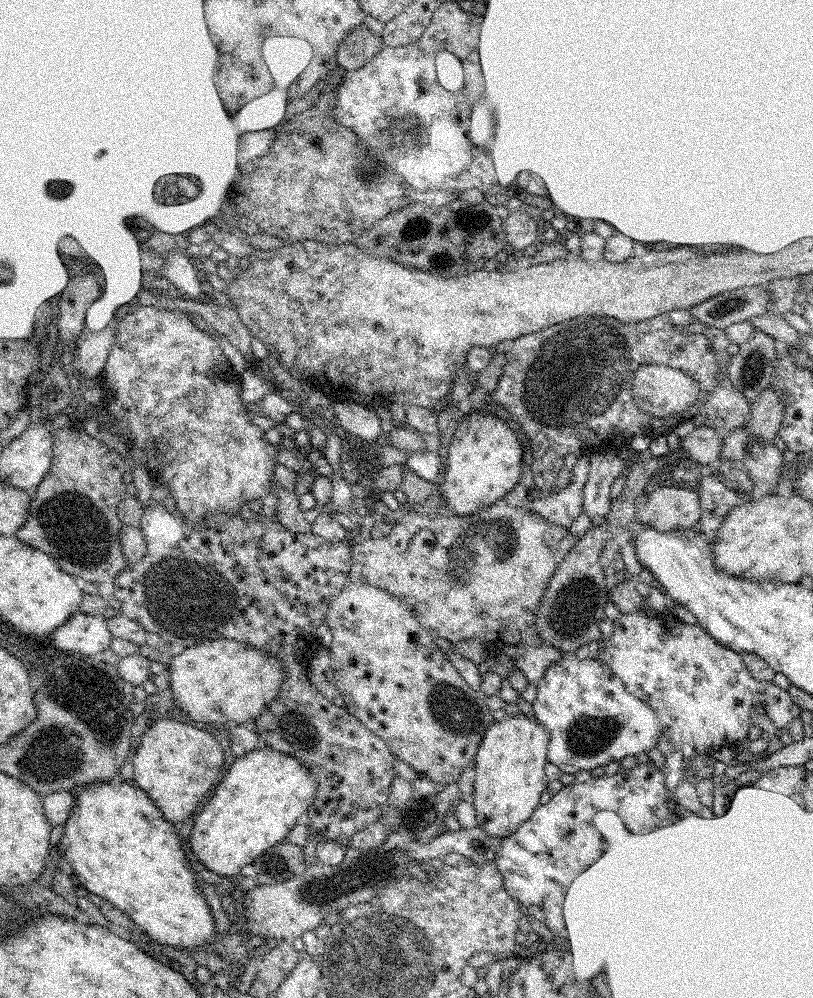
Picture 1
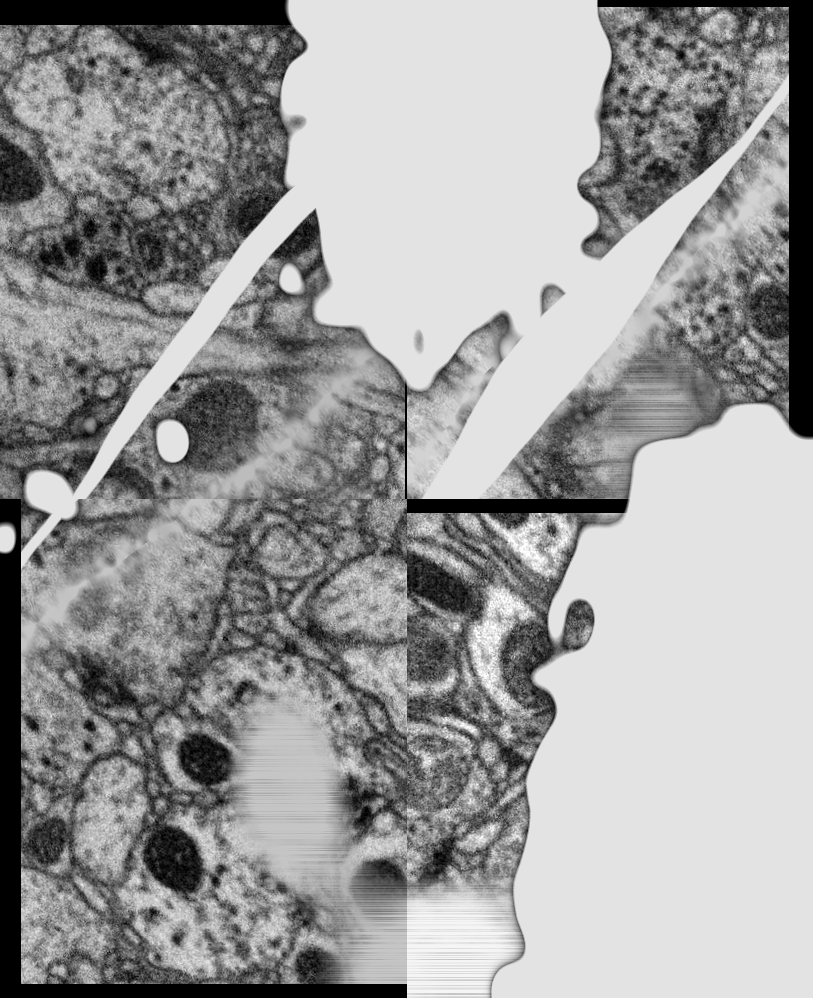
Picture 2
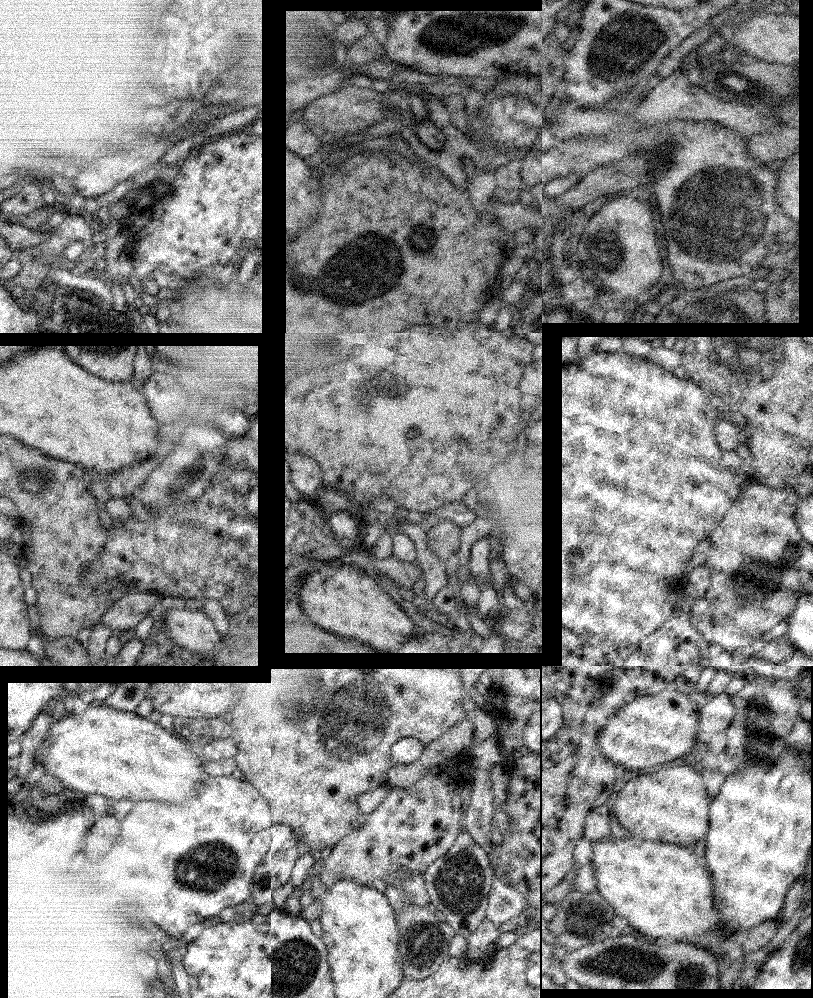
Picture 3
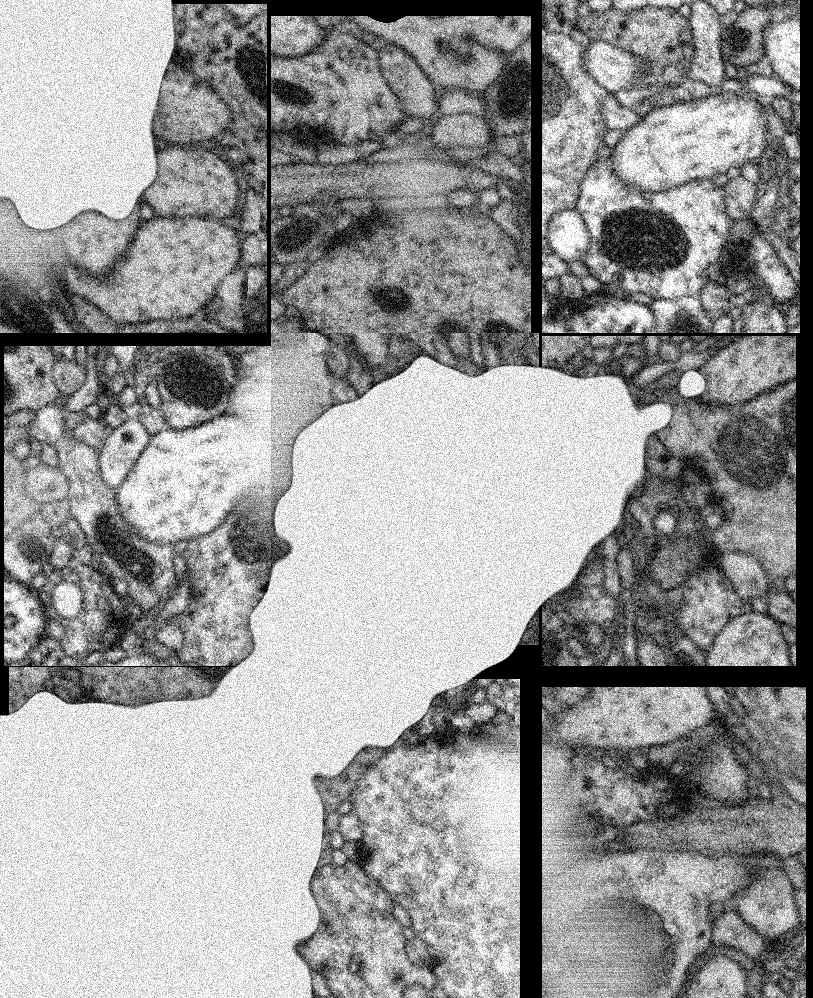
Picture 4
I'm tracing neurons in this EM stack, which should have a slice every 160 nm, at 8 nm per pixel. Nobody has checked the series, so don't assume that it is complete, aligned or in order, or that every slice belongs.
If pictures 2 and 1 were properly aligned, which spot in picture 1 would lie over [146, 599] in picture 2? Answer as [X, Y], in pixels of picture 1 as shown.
[527, 587]

